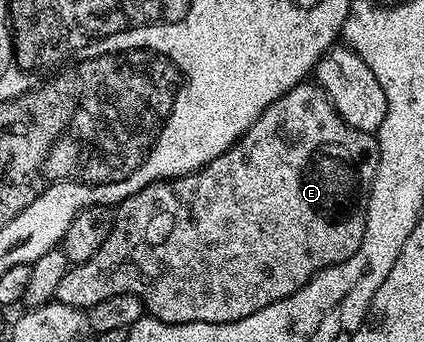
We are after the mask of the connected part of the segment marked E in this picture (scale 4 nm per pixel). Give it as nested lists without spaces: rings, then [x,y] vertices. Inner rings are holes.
[[[315,83],[295,85],[290,91],[286,91],[286,95],[274,99],[274,103],[270,103],[270,107],[266,107],[266,111],[258,115],[255,123],[225,153],[218,155],[218,159],[206,163],[201,169],[184,177],[150,183],[142,187],[142,191],[119,202],[114,209],[116,214],[114,227],[110,231],[110,236],[106,238],[106,243],[102,243],[102,247],[98,247],[98,251],[86,263],[68,268],[66,275],[62,275],[62,283],[58,283],[55,300],[66,307],[89,311],[111,296],[129,293],[141,300],[147,316],[157,317],[159,321],[165,321],[168,325],[230,323],[246,315],[254,315],[254,311],[262,311],[262,307],[270,307],[270,303],[278,303],[278,299],[294,295],[294,291],[301,289],[311,277],[350,259],[350,255],[354,255],[354,251],[362,247],[362,235],[366,231],[368,218],[368,196],[376,178],[379,158],[380,152],[376,146],[375,136],[358,131],[345,123],[330,103],[330,99],[320,90],[319,85]]]

